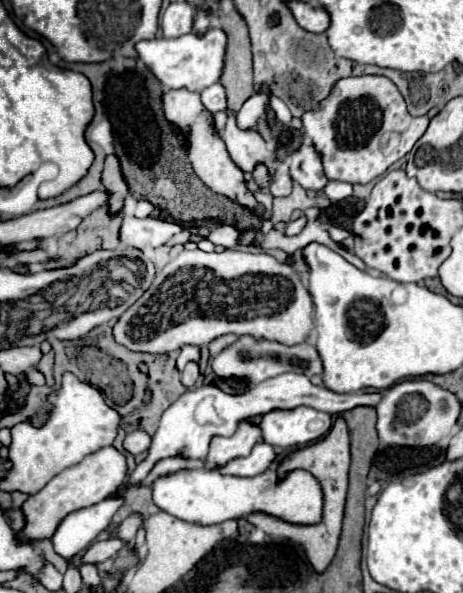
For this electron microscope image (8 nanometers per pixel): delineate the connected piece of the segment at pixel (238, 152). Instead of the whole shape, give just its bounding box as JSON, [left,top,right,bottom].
[222,114,274,176]

